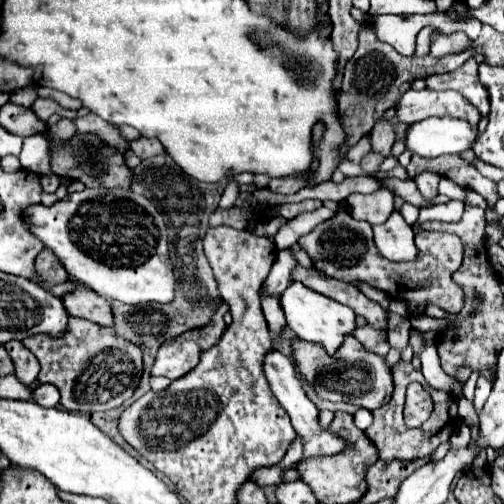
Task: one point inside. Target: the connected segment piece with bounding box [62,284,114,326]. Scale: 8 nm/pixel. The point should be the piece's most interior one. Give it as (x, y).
(83, 303)

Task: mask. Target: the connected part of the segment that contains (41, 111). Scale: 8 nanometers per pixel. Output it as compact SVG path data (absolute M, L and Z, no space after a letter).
M36 98L36 102L32 104L32 110L36 112L36 116L40 116L40 120L48 120L52 114L58 114L62 118L65 117L72 120L77 118L77 111L62 108L52 98Z

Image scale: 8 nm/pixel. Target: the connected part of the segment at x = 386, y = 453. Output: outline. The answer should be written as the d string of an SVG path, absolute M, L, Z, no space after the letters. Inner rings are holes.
M400 360L398 364L392 366L392 376L394 376L394 394L392 394L392 400L372 411L374 421L370 424L370 428L366 430L366 436L370 440L374 440L376 448L380 450L380 460L392 460L392 458L400 458L400 460L416 460L416 458L424 458L428 454L432 454L442 442L446 442L452 432L458 428L460 420L458 420L458 408L456 408L456 402L450 402L450 394L444 392L444 390L434 390L432 386L428 386L428 382L424 380L422 372L416 370L412 366L412 362L404 362ZM408 382L420 382L422 386L426 386L426 390L430 390L430 396L434 400L434 414L422 424L422 428L408 428L404 424L404 418L402 418L402 410L404 410L404 390L408 386Z

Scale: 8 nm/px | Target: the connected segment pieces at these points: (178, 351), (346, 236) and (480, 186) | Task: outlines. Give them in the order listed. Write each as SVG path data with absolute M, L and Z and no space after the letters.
M222 304L216 310L212 324L200 330L184 332L176 340L168 340L168 344L162 344L152 368L152 376L166 376L170 380L178 380L186 376L190 370L194 370L200 362L202 352L210 350L220 340L226 328L222 320L226 312L228 312L228 304Z
M338 210L334 218L320 222L312 232L300 236L298 244L308 252L316 270L348 284L366 282L382 292L388 292L392 300L404 300L410 306L410 316L422 316L428 304L436 304L450 314L458 314L464 306L464 292L452 280L452 274L462 264L462 242L456 234L418 230L416 260L390 262L378 254L370 224L354 220L348 210Z
M412 156L410 164L406 166L408 176L414 178L416 174L420 174L424 170L438 172L440 176L450 178L452 182L456 182L462 188L478 192L488 202L490 208L494 208L496 202L500 200L496 182L484 178L472 162L468 162L468 160L460 158L460 156L436 156L432 160L426 160L422 156Z

